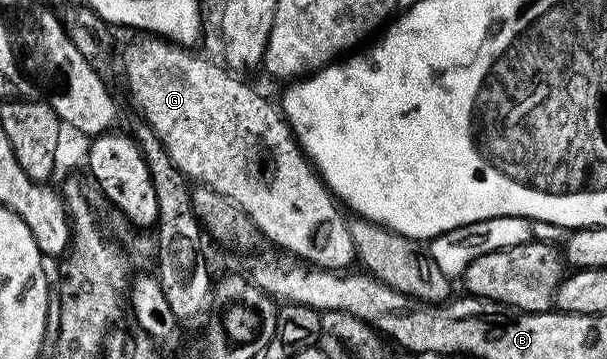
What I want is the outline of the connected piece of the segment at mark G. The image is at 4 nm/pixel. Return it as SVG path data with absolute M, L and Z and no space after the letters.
M147 35L142 39L144 39L142 43L133 43L123 51L123 65L125 67L127 87L131 99L136 106L134 107L136 112L142 115L147 124L150 125L161 142L163 149L178 170L181 171L181 174L185 176L186 180L202 187L210 187L215 193L230 199L257 226L257 230L261 232L266 240L270 239L275 246L282 247L283 250L290 251L293 255L298 255L296 257L298 260L314 267L323 267L327 271L338 273L352 268L349 266L354 265L357 254L355 253L355 245L351 241L347 219L341 216L342 208L335 202L329 188L321 182L321 177L317 174L313 164L305 158L301 148L298 147L296 138L293 132L290 131L289 125L285 122L280 110L274 104L272 107L255 88L248 87L245 83L240 83L237 80L240 78L236 74L230 73L224 66L218 65L216 67L211 60L204 59L201 55L192 55L189 52L192 50L186 49L184 46L178 45L164 37Z

